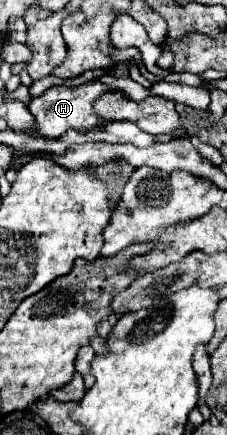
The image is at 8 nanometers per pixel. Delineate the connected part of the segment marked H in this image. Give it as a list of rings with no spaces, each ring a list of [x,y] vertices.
[[[89,81],[79,87],[65,87],[65,85],[49,87],[41,97],[33,99],[29,105],[29,111],[33,113],[35,123],[37,123],[37,129],[33,133],[43,135],[43,137],[59,137],[67,129],[75,129],[75,131],[93,129],[99,123],[99,119],[93,111],[93,101],[95,101],[95,97],[99,97],[105,91],[109,91],[109,87],[105,87],[99,81]]]

